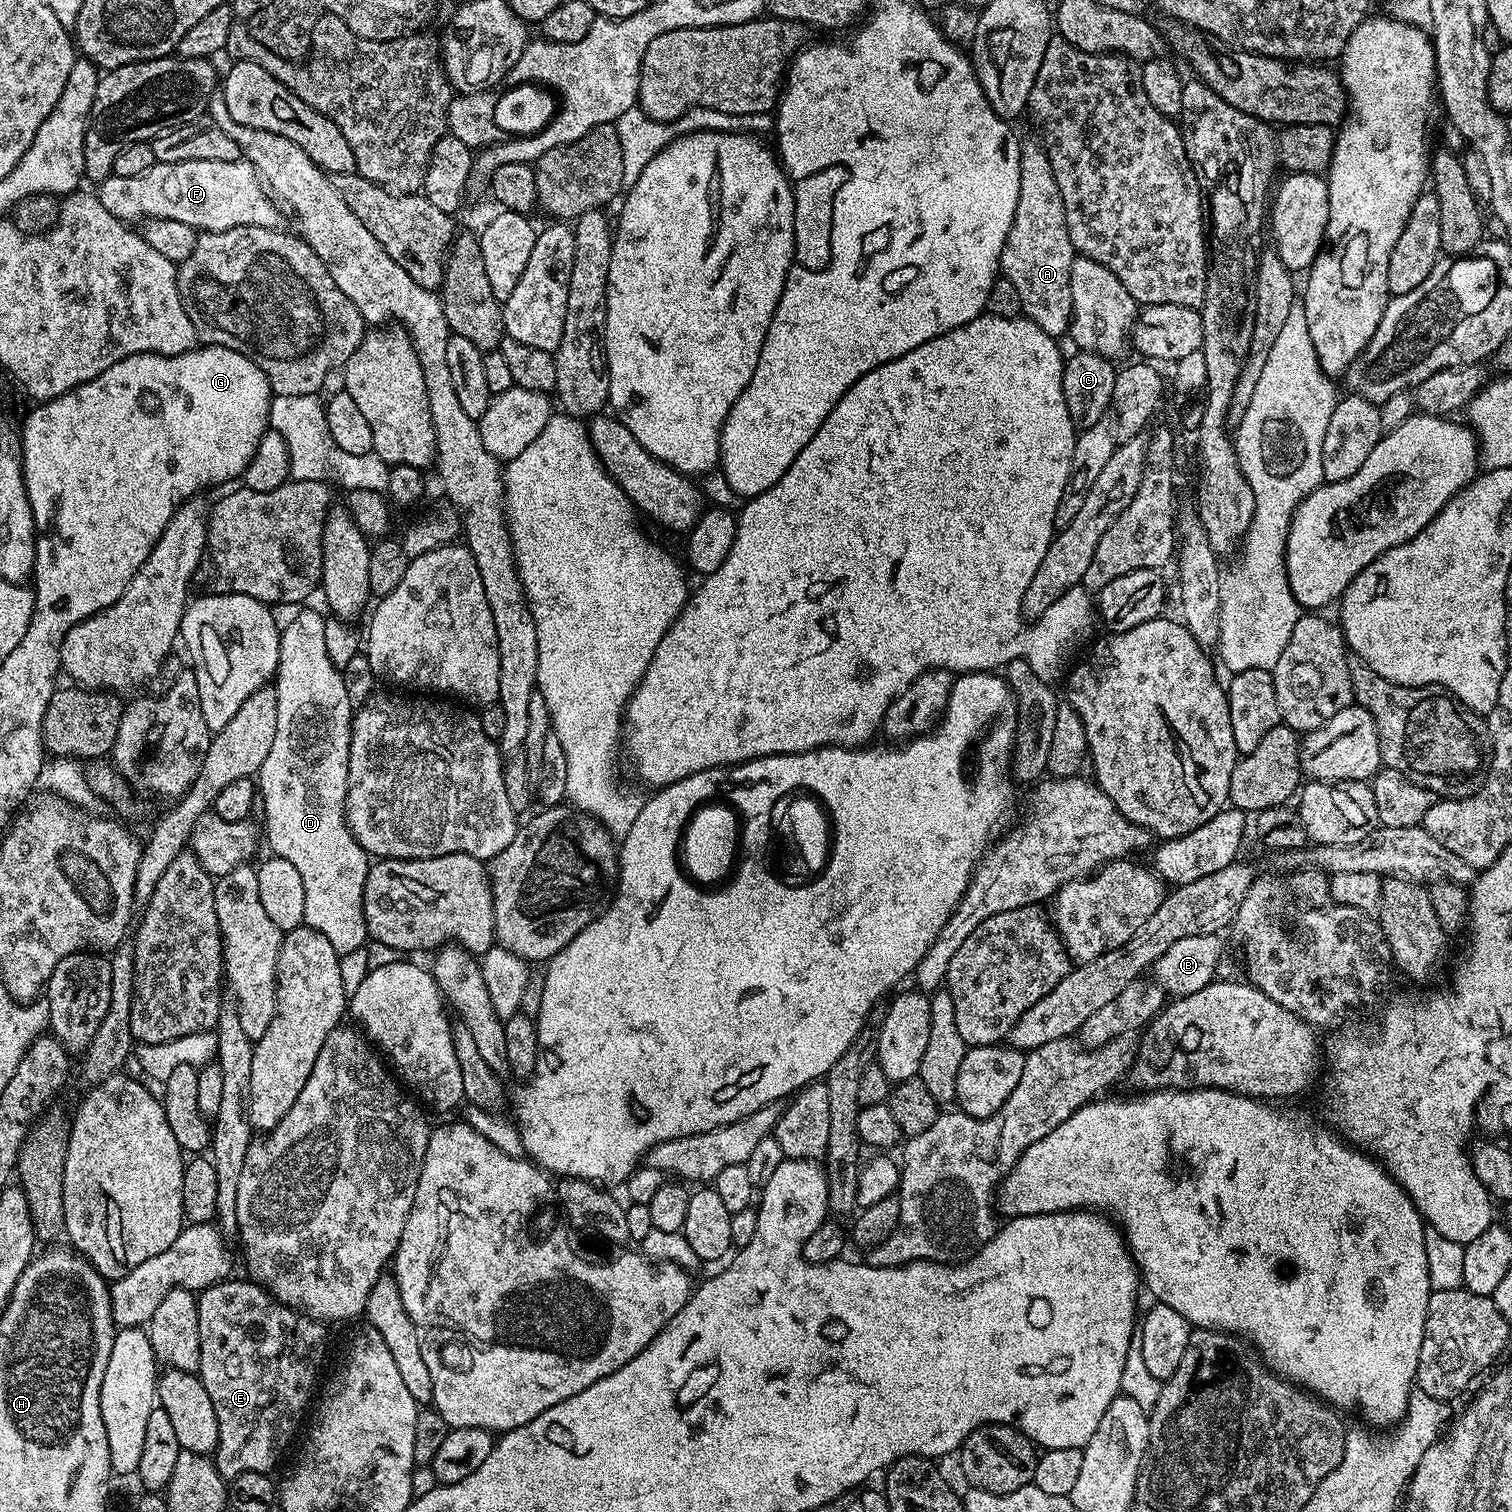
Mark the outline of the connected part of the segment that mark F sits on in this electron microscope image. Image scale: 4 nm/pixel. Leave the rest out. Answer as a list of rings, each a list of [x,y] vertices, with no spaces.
[[[246,159],[234,162],[202,162],[201,160],[187,160],[186,162],[170,162],[169,164],[155,164],[150,170],[142,174],[133,174],[130,178],[121,176],[107,176],[99,181],[98,195],[102,206],[110,210],[120,220],[125,222],[143,222],[149,218],[154,220],[173,220],[182,222],[186,226],[200,232],[221,232],[230,230],[234,226],[262,226],[263,228],[279,229],[281,209],[266,191],[265,185],[256,174],[256,167]]]

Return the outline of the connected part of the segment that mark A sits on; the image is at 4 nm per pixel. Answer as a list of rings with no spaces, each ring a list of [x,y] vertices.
[[[1025,139],[1020,146],[1020,177],[1018,178],[1018,206],[1014,210],[1014,222],[1010,226],[1010,234],[1006,234],[1006,242],[1002,246],[1002,254],[1000,255],[1000,272],[1003,279],[1008,280],[1014,286],[1014,290],[1018,290],[1018,298],[1020,299],[1021,313],[1027,319],[1033,320],[1042,330],[1046,330],[1046,334],[1059,337],[1067,333],[1072,326],[1072,299],[1070,298],[1070,266],[1077,258],[1077,250],[1070,242],[1070,234],[1066,226],[1066,210],[1062,206],[1062,194],[1058,190],[1058,181],[1054,178],[1054,166],[1050,166],[1050,158],[1046,154],[1043,144],[1039,139]]]

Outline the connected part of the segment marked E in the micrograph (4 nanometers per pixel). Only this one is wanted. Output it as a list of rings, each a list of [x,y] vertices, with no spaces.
[[[221,1282],[212,1284],[209,1288],[199,1293],[196,1305],[198,1306],[198,1338],[200,1339],[200,1371],[198,1373],[202,1386],[206,1386],[206,1394],[210,1394],[210,1402],[214,1406],[214,1414],[218,1417],[218,1446],[214,1453],[216,1469],[218,1474],[223,1476],[225,1481],[232,1480],[238,1474],[247,1472],[273,1471],[272,1467],[280,1460],[280,1455],[288,1448],[288,1443],[296,1436],[300,1428],[300,1419],[304,1411],[309,1408],[314,1400],[314,1393],[317,1391],[316,1379],[320,1376],[320,1367],[324,1364],[324,1355],[328,1352],[328,1332],[323,1323],[305,1316],[296,1311],[295,1308],[282,1301],[274,1299],[269,1292],[265,1292],[259,1284],[247,1282],[248,1284],[232,1284],[233,1282]]]

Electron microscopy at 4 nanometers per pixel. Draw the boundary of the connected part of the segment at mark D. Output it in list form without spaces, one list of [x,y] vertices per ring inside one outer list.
[[[305,607],[298,614],[298,618],[295,619],[293,623],[286,630],[282,630],[280,632],[280,653],[278,654],[278,666],[276,667],[276,675],[274,677],[274,687],[276,689],[276,701],[278,702],[278,722],[276,723],[276,729],[274,730],[274,742],[270,745],[270,754],[266,754],[266,762],[262,762],[262,766],[260,767],[258,773],[258,796],[262,801],[262,808],[264,804],[264,828],[268,831],[268,844],[272,849],[270,849],[271,855],[281,856],[282,858],[286,858],[286,862],[290,862],[293,864],[295,868],[298,870],[298,875],[302,878],[302,887],[306,889],[306,914],[304,915],[304,924],[309,928],[313,928],[314,930],[318,930],[318,934],[323,934],[324,937],[330,941],[330,946],[334,946],[334,950],[340,953],[341,957],[348,958],[348,955],[351,952],[356,952],[365,947],[366,941],[369,939],[368,927],[366,926],[366,918],[364,917],[364,887],[366,886],[366,874],[368,873],[368,869],[370,867],[370,857],[367,852],[364,851],[364,847],[360,845],[360,843],[354,839],[352,836],[352,831],[348,829],[348,823],[346,822],[346,818],[344,817],[344,807],[346,806],[346,790],[348,789],[348,759],[350,758],[350,734],[352,733],[352,718],[354,715],[354,705],[350,702],[350,698],[348,697],[348,691],[346,690],[346,682],[344,681],[344,673],[341,669],[337,668],[337,666],[330,660],[329,654],[326,652],[326,643],[325,643],[325,617],[320,617],[318,613],[315,612],[314,609]]]

